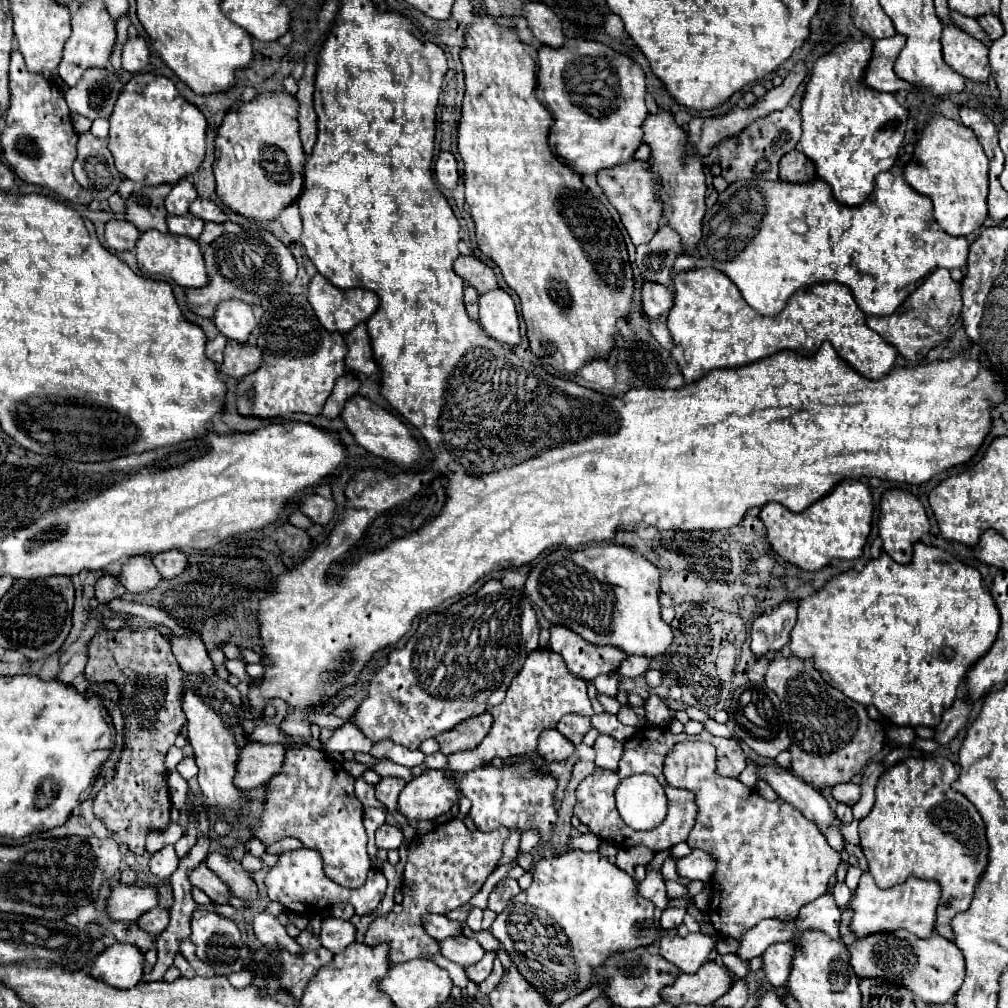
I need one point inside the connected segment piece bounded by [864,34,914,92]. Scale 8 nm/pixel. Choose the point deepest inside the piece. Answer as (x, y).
(881, 76)

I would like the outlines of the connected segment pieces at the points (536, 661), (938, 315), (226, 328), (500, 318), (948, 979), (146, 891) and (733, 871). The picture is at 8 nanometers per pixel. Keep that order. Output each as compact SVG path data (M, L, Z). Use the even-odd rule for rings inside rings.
M538 648L530 652L524 668L514 676L506 692L506 700L500 706L490 708L490 714L494 716L492 732L474 750L464 750L448 756L448 768L458 772L470 772L474 768L480 768L482 764L492 762L492 758L504 760L530 754L538 744L540 732L556 728L560 718L572 712L582 716L594 714L592 702L586 694L586 682L568 672L564 660L560 660L560 654L548 648Z
M938 268L922 282L922 286L918 286L906 298L906 302L892 316L868 316L866 324L888 344L892 344L898 350L898 354L916 362L922 360L934 346L938 346L948 336L952 324L960 316L960 308L960 284L952 280L948 270Z
M228 300L222 302L214 314L216 328L230 340L238 340L240 344L246 344L254 328L258 326L258 320L252 312L252 306L248 306L242 300Z
M496 288L480 294L480 326L484 332L508 346L520 344L518 314L508 292Z
M908 930L878 932L874 936L864 936L848 946L850 964L858 978L876 978L898 982L908 988L914 996L928 1004L948 1002L964 980L964 958L954 942L946 940L938 932L930 938L918 938Z
M114 884L108 898L108 912L114 920L138 920L144 912L158 906L158 886Z
M698 740L678 742L664 760L664 778L670 786L686 788L696 794L698 816L696 824L688 836L692 848L700 848L718 860L718 868L712 876L712 894L708 916L714 930L720 936L730 936L740 940L748 928L754 928L762 918L797 918L800 908L828 890L828 880L836 874L842 858L830 848L826 836L806 820L794 806L776 798L774 802L764 800L754 788L744 786L738 778L722 778L714 772L714 746Z

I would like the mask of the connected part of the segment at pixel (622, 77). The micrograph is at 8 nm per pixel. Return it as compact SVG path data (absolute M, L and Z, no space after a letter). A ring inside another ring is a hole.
M526 2L522 6L522 16L528 20L528 26L532 28L538 42L546 44L546 46L540 46L538 50L540 66L538 66L536 96L540 104L544 104L544 108L554 118L554 126L550 134L552 152L560 160L564 160L570 168L574 168L574 172L580 172L580 174L596 174L602 168L612 168L612 166L630 162L634 158L636 148L642 144L642 122L648 114L648 108L644 102L646 78L640 64L600 42L582 40L582 38L572 38L564 42L562 22L544 2Z

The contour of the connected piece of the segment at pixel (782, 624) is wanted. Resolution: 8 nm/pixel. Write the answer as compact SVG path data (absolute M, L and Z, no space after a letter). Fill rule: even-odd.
M784 600L772 614L762 614L752 624L752 652L762 658L770 650L782 650L790 642L790 632L796 624L798 602Z

